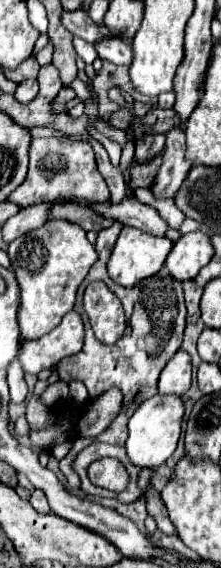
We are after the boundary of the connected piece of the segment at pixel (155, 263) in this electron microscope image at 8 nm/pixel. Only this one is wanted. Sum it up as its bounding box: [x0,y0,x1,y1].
[108,226,172,288]

